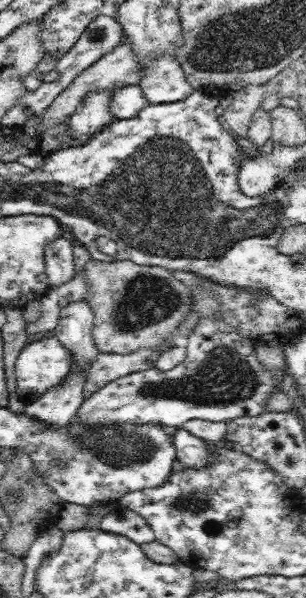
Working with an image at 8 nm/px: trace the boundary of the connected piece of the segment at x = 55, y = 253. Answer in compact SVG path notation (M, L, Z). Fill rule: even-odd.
M60 237L44 249L45 273L51 286L66 283L76 275L73 246L74 243Z

